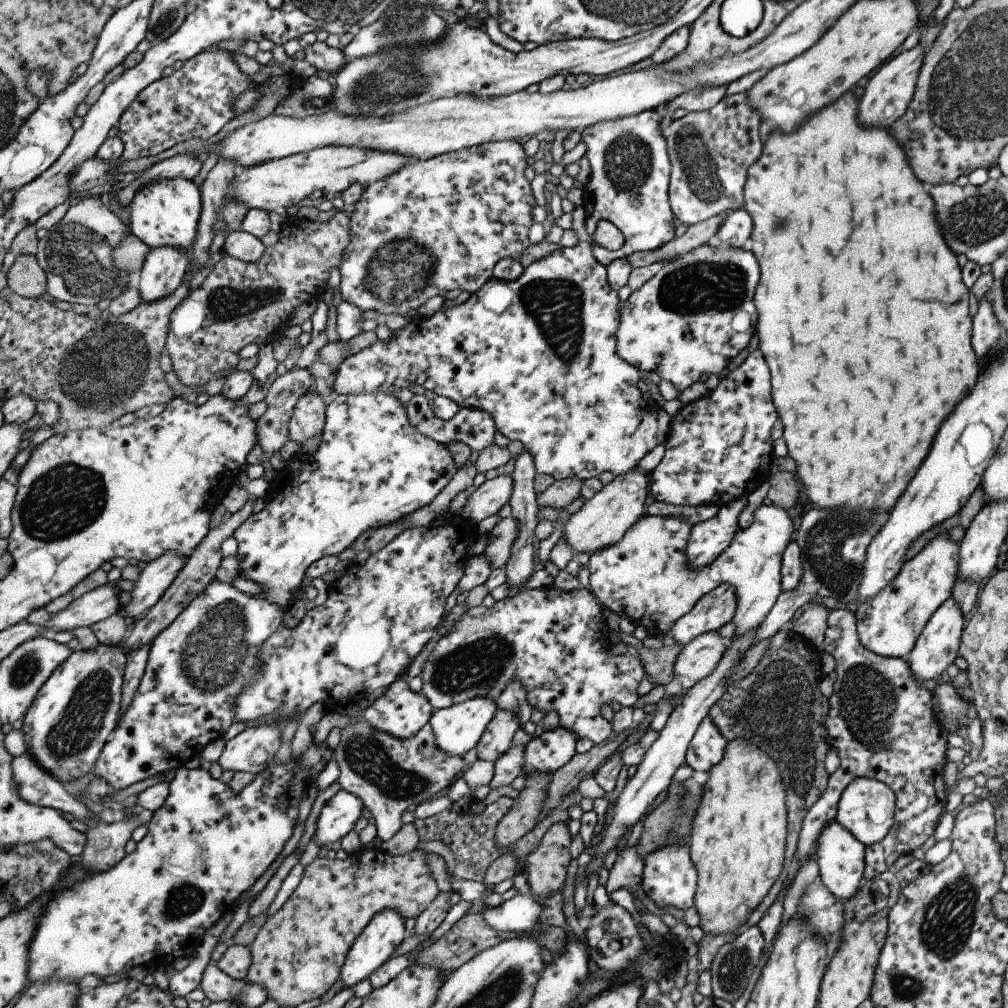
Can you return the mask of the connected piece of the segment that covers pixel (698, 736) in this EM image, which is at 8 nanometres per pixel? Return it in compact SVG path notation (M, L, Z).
M707 714L701 719L699 726L696 726L689 741L684 762L693 771L707 774L709 768L721 760L725 747L726 740L719 734Z

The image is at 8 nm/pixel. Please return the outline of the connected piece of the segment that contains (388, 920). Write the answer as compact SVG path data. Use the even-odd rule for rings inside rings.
M397 909L379 911L371 919L366 930L359 935L354 946L351 947L350 954L342 968L341 977L344 980L344 988L368 979L375 970L381 968L395 954L395 950L401 946L401 942L410 934L405 928L405 922L407 922L407 919Z

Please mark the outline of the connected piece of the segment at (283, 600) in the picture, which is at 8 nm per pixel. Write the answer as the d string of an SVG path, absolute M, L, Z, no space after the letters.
M387 393L338 394L326 408L326 425L323 429L318 449L312 454L297 454L287 462L281 475L269 478L270 492L267 495L264 509L259 513L251 515L233 536L237 540L237 544L239 544L237 556L242 558L245 578L264 584L267 587L267 591L262 592L261 595L279 603L284 610L287 610L294 600L299 597L300 591L293 593L293 590L301 585L311 564L322 559L324 556L337 556L337 554L345 552L347 548L351 548L355 544L359 536L368 530L378 529L379 527L405 520L415 511L430 505L445 490L445 487L453 480L458 470L458 465L448 445L441 444L434 438L423 434L410 421L407 404L401 402L401 400L397 400L395 396Z

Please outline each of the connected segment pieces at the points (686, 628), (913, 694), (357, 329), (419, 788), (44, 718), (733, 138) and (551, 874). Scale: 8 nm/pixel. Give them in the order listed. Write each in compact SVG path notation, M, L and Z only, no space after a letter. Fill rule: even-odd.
M721 583L711 592L706 592L695 606L679 617L665 634L665 642L687 644L700 634L717 631L720 626L732 620L736 609L733 587Z
M849 609L830 610L827 617L827 626L824 631L822 652L828 652L835 659L836 678L831 683L832 692L828 696L828 713L824 720L824 727L830 738L831 747L839 757L839 769L828 776L828 781L819 798L809 808L802 820L796 852L798 866L801 867L809 860L809 854L816 848L818 833L828 823L834 820L837 813L837 804L841 791L854 778L872 778L883 782L894 794L893 824L881 840L865 847L865 868L862 878L869 880L894 863L902 854L913 852L933 834L939 817L944 814L948 792L943 783L943 768L947 760L945 728L936 719L932 710L932 694L919 682L909 670L908 662L904 658L884 657L873 654L859 642L856 631L855 614Z
M341 301L335 308L337 313L335 328L338 334L338 339L345 342L361 332L374 331L377 324L381 323L384 317L380 314L377 320L363 320L360 316L360 312L363 310L347 301Z
M363 717L351 719L351 723L341 730L340 741L334 750L334 758L337 760L340 770L337 781L341 788L363 799L374 817L377 836L381 841L388 841L401 830L404 825L401 818L403 818L405 810L408 811L411 808L411 805L443 796L457 785L468 763L464 759L464 755L452 755L439 748L434 728L430 723L427 723L414 737L402 739L375 728Z
M100 642L96 649L75 651L50 676L50 679L42 686L42 690L39 691L38 698L27 711L21 728L25 734L27 752L31 753L43 768L61 779L63 783L73 784L83 775L91 774L102 755L102 750L113 736L120 717L123 715L122 700L125 696L127 661L128 654L124 642L118 645Z
M746 92L723 97L713 107L704 111L691 111L679 119L673 119L663 130L666 153L670 164L668 178L668 203L673 216L688 227L705 219L723 215L743 206L743 185L751 163L761 154L761 142L757 129L759 113L748 105Z
M553 823L543 833L537 848L524 856L524 875L534 896L546 897L565 882L565 868L571 859L566 823Z

